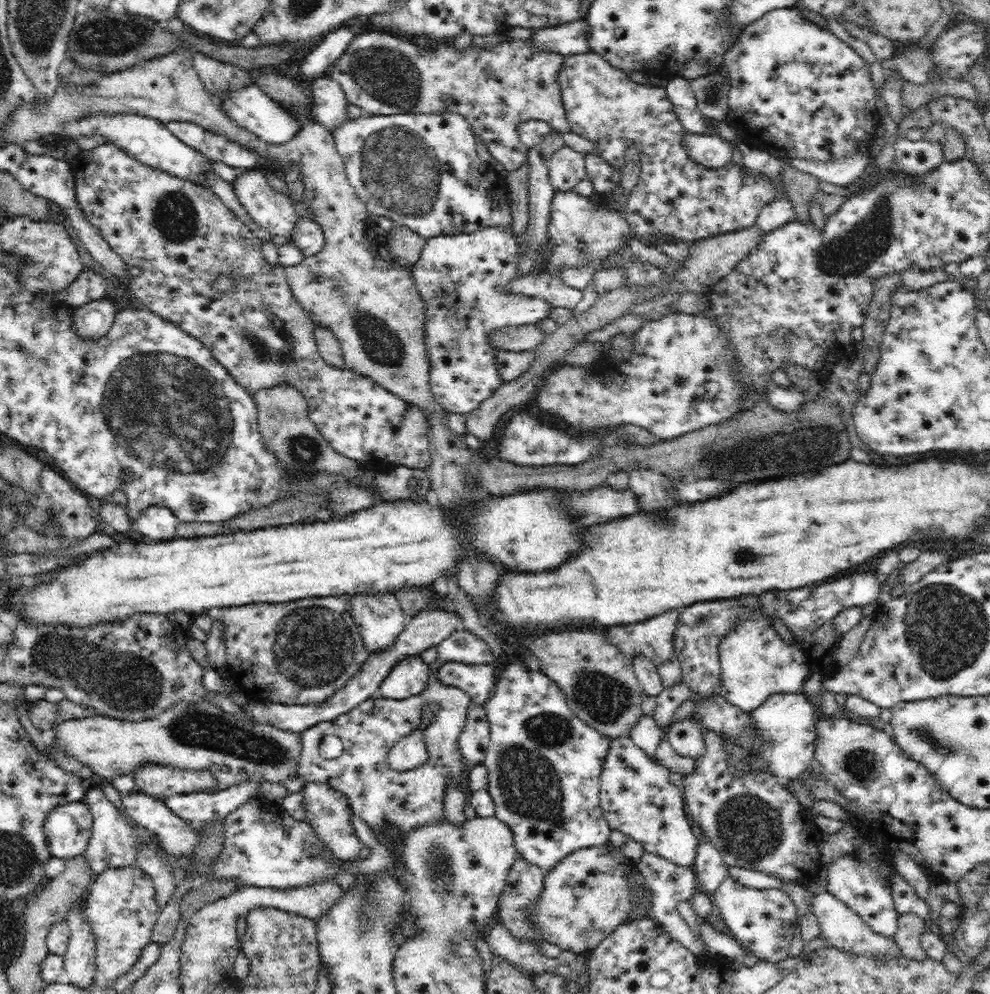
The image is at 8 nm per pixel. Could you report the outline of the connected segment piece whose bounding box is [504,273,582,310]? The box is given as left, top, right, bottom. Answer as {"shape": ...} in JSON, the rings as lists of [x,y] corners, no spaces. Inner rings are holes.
{"shape":[[[550,273],[536,274],[536,276],[528,274],[510,279],[504,288],[506,292],[542,298],[550,303],[552,308],[564,307],[572,310],[582,300],[580,289],[568,286],[558,276]]]}

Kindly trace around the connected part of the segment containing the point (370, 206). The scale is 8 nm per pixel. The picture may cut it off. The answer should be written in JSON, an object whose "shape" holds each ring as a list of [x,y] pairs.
{"shape":[[[457,112],[434,114],[376,114],[346,119],[333,131],[335,147],[343,158],[347,179],[363,200],[368,214],[391,218],[428,240],[438,236],[474,234],[484,228],[512,224],[506,178],[491,171],[476,153],[474,131],[470,123]]]}

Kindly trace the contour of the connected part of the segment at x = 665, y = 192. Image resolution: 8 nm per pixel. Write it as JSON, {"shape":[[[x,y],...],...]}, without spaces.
{"shape":[[[594,51],[582,52],[582,54],[572,54],[564,57],[564,62],[560,67],[557,74],[557,81],[560,85],[560,92],[562,97],[562,102],[565,108],[565,113],[569,122],[569,130],[591,140],[596,145],[597,153],[609,162],[610,166],[613,166],[616,170],[621,170],[626,162],[626,150],[628,146],[635,144],[640,149],[639,161],[640,161],[640,176],[634,190],[632,193],[625,197],[623,204],[621,205],[621,210],[623,212],[624,219],[628,222],[633,237],[639,242],[646,244],[648,246],[656,246],[657,244],[664,244],[668,240],[675,240],[675,242],[686,242],[688,245],[692,246],[696,242],[702,242],[708,238],[722,235],[726,233],[732,233],[741,229],[746,229],[756,224],[756,218],[760,213],[760,210],[773,202],[775,199],[780,199],[785,196],[785,191],[782,185],[778,185],[780,182],[780,176],[772,175],[770,177],[758,173],[756,171],[750,170],[748,167],[740,167],[736,163],[728,162],[723,167],[718,168],[705,168],[701,164],[694,162],[686,149],[683,147],[683,139],[686,133],[686,129],[680,124],[676,112],[674,112],[674,107],[672,106],[671,100],[669,99],[668,93],[664,86],[654,86],[650,84],[639,84],[630,79],[624,71],[612,66],[612,63],[606,61],[602,55],[594,53]]]}

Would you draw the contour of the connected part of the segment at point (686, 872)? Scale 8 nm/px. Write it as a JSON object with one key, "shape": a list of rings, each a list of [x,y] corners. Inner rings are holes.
{"shape":[[[644,853],[643,856],[637,862],[636,869],[645,878],[643,884],[652,891],[650,912],[652,918],[656,919],[674,940],[681,942],[691,954],[694,954],[697,958],[700,957],[705,952],[705,944],[702,939],[698,939],[690,931],[690,926],[677,909],[679,902],[690,901],[696,891],[696,875],[694,875],[693,865],[689,867],[680,866],[652,853]]]}

